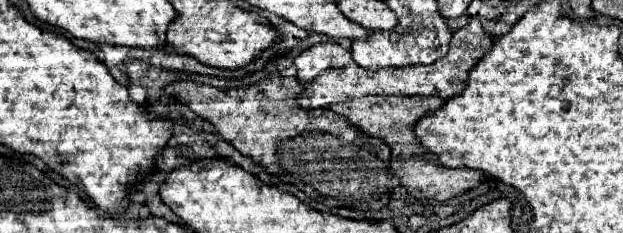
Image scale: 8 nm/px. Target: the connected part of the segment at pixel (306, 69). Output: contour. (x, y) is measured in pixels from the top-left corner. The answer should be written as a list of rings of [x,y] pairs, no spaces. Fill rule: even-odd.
[[[470,21],[466,27],[454,31],[448,53],[432,65],[386,67],[380,71],[370,71],[354,63],[350,51],[340,47],[338,43],[318,43],[294,57],[294,67],[298,71],[296,79],[302,87],[296,103],[304,109],[316,109],[364,95],[438,95],[442,99],[450,99],[464,89],[464,81],[472,63],[476,63],[490,47],[492,37],[484,33],[480,21]]]

